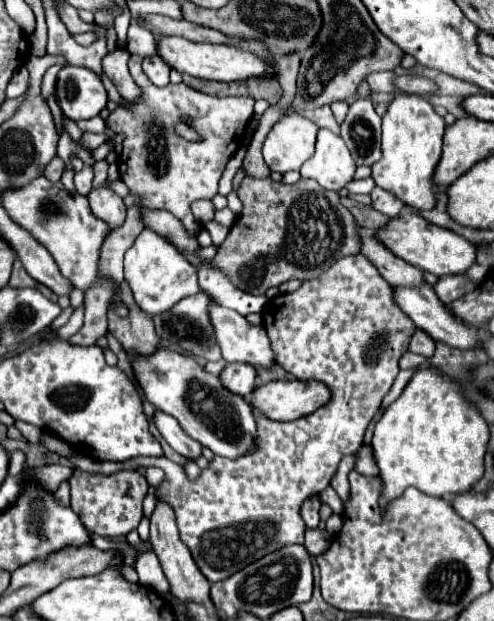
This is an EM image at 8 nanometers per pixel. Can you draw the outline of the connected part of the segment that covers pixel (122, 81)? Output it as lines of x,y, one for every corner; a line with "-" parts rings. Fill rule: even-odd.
115,50
115,52
105,54
105,58
103,58
103,74
117,86
119,94
125,100
131,100
133,102
133,100
139,98
141,90
137,88
137,84
133,82
131,74
129,74
127,60
129,60
129,52

